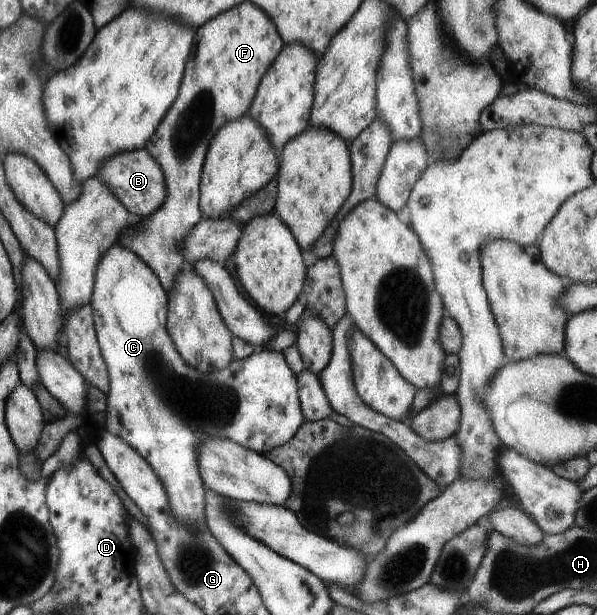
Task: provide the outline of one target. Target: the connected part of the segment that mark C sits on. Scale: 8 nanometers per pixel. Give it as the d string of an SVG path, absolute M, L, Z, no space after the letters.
M112 247L104 259L100 259L100 267L96 271L96 283L94 283L94 291L92 291L92 299L90 299L90 305L92 306L92 315L94 318L94 325L96 328L96 335L98 343L102 351L102 357L108 367L108 375L110 379L110 387L106 392L106 409L104 411L106 415L105 428L108 431L112 431L114 435L118 435L122 441L126 441L128 445L132 445L140 455L152 466L152 469L156 472L156 475L160 477L166 493L168 496L168 503L170 503L170 509L174 513L176 519L180 519L184 525L190 525L190 527L198 527L202 523L206 523L206 509L204 509L204 493L205 485L200 477L200 467L198 467L198 449L202 443L214 439L214 437L220 437L220 439L230 439L242 447L248 447L260 455L288 443L289 439L292 439L293 435L296 435L296 431L302 427L304 423L304 415L302 415L302 407L300 407L300 398L298 397L298 376L294 375L288 367L284 352L276 353L276 351L268 351L268 349L256 350L252 355L242 360L232 360L232 363L228 363L228 367L220 369L220 371L198 371L196 367L190 367L178 353L174 341L167 330L167 305L168 296L160 279L154 270L138 257L138 255L130 253L130 251L124 251L120 247Z

